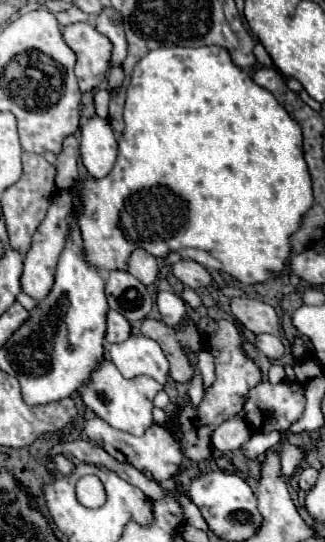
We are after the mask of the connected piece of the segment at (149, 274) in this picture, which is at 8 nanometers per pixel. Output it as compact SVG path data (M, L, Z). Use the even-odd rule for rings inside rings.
M137 249L137 251L133 251L133 255L127 261L127 271L133 277L137 277L143 285L151 285L159 273L157 259L153 255L149 255L145 249Z

